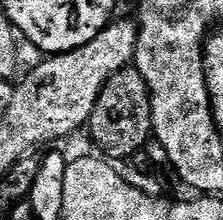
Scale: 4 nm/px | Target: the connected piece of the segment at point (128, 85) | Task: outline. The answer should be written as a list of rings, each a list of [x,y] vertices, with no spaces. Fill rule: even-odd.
[[[136,66],[119,70],[103,86],[95,102],[95,110],[91,110],[87,132],[93,135],[94,142],[106,152],[106,157],[114,156],[109,157],[114,161],[125,160],[144,149],[153,136],[153,107],[147,82]]]

